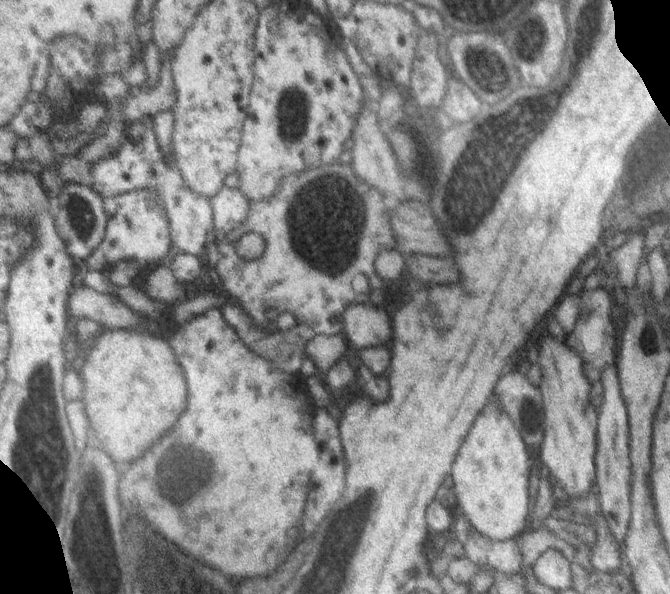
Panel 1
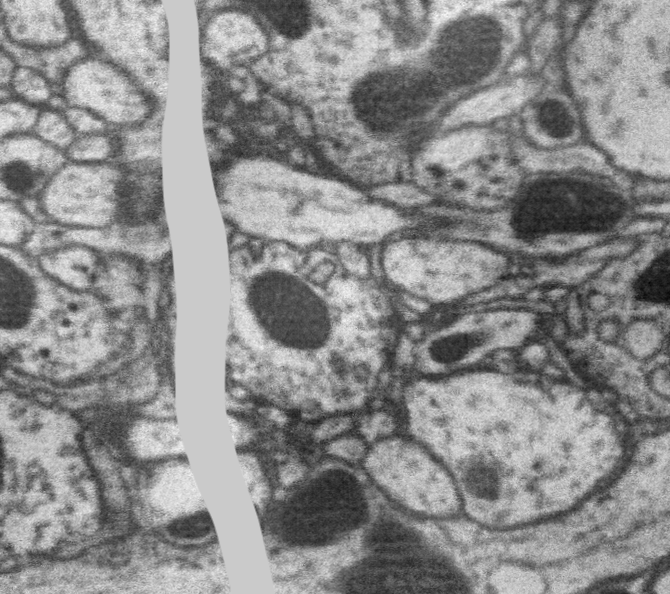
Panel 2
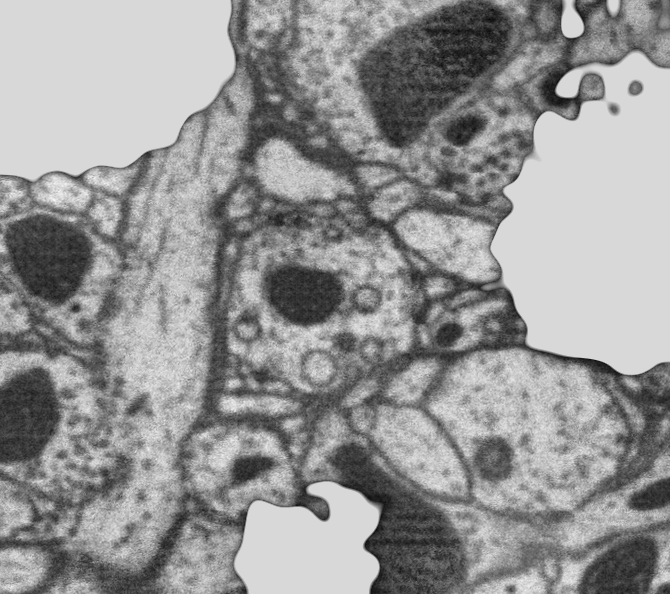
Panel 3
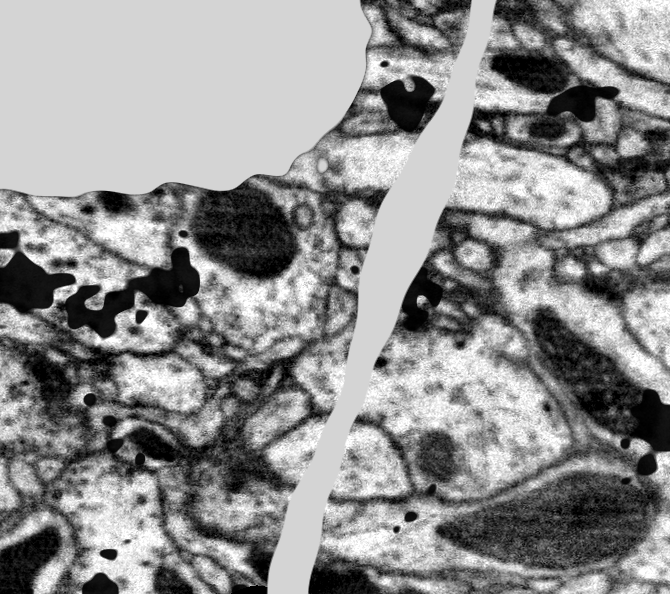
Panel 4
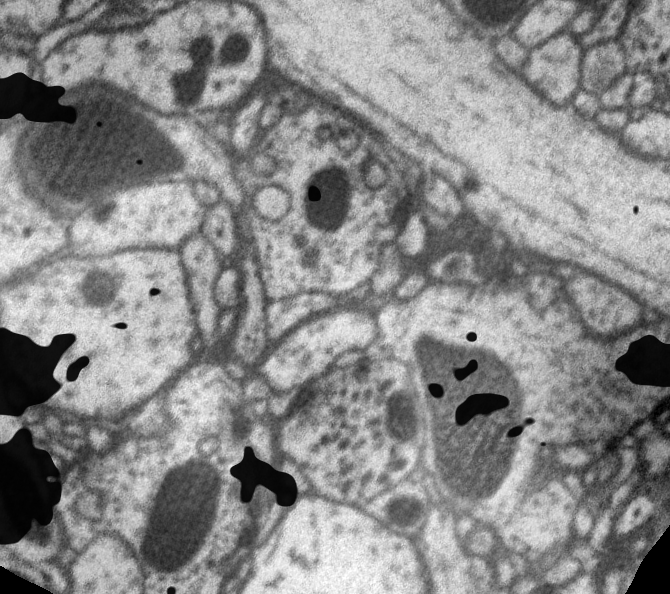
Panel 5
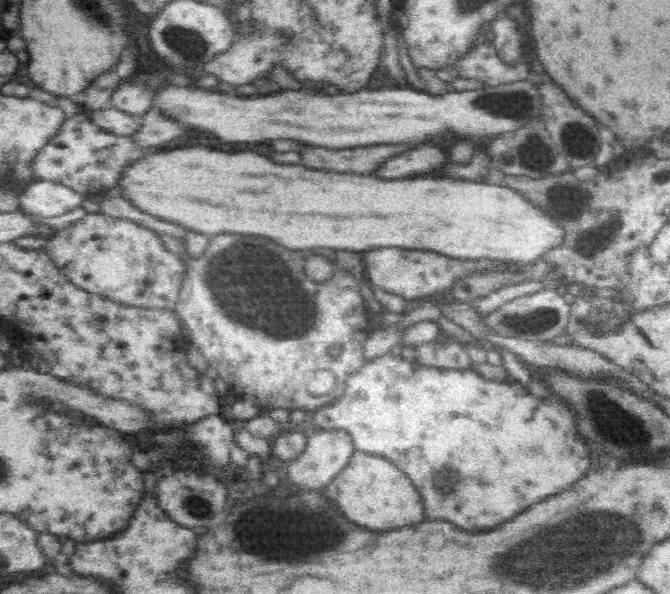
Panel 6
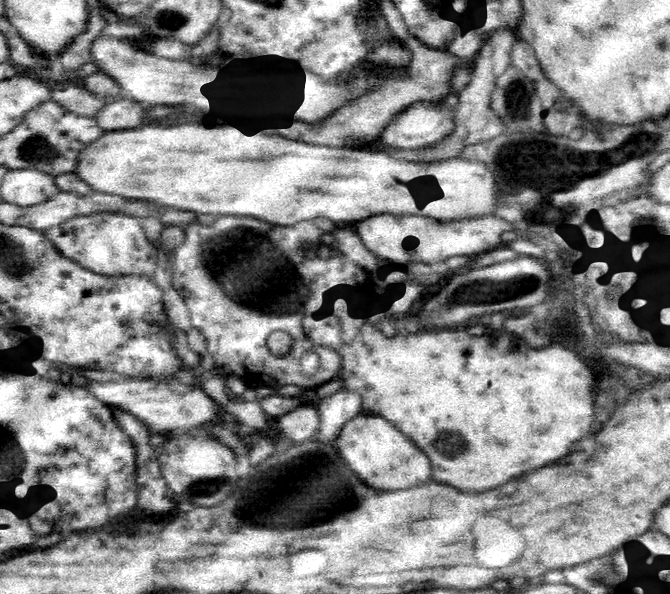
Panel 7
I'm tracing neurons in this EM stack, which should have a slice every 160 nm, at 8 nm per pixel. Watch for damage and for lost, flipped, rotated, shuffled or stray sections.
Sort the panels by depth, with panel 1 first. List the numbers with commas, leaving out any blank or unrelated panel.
1, 4, 6, 7, 2, 3, 5

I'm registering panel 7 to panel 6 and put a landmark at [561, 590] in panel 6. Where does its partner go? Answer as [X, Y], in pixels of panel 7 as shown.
[564, 550]

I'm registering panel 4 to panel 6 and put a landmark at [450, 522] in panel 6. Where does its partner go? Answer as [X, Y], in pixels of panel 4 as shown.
[442, 485]

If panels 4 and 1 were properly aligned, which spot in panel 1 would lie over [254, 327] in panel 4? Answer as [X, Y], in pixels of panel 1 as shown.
[236, 270]

